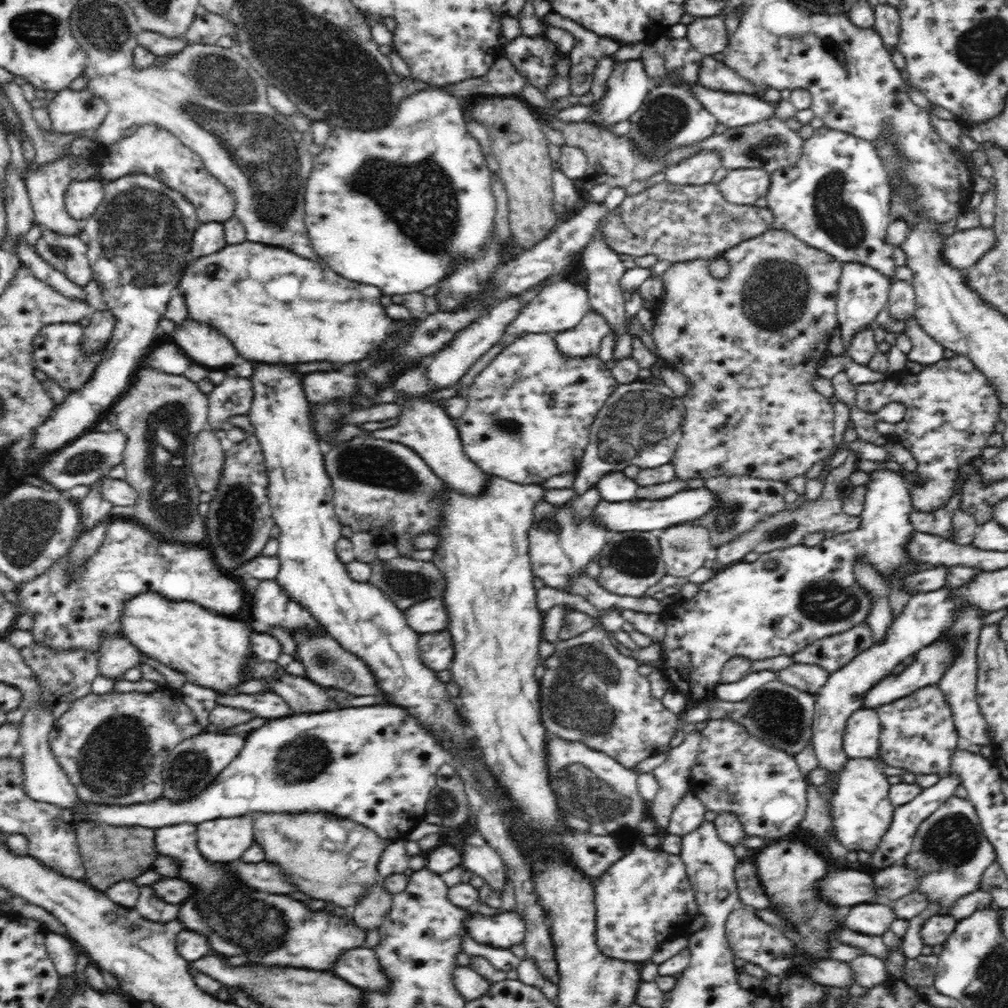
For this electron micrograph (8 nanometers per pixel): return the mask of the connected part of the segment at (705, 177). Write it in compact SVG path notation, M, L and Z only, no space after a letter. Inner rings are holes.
M703 150L672 164L664 170L664 180L680 186L712 183L714 172L722 168L722 155L718 151Z

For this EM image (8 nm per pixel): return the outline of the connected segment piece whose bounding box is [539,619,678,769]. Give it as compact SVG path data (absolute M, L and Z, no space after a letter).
M601 619L594 620L594 624L590 630L583 632L580 636L574 638L556 642L555 652L542 660L544 662L543 667L545 668L544 675L539 681L541 688L541 721L544 728L547 730L548 735L558 735L560 738L568 741L580 741L590 748L604 752L607 756L614 758L622 767L632 769L636 764L642 763L642 760L652 757L656 754L658 748L664 745L668 745L670 738L675 735L675 726L677 725L678 716L668 708L662 705L660 699L656 699L650 693L650 682L646 677L638 673L638 662L636 659L626 657L622 655L618 649L616 649L616 642L613 638L608 635L608 631L604 630L601 626Z

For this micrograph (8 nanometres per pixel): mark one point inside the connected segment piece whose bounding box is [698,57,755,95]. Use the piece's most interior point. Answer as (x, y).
(715, 75)

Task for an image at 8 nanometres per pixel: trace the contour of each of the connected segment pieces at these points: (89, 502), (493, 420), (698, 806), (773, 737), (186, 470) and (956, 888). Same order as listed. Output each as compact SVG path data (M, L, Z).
M102 481L91 485L89 494L79 502L81 523L78 532L94 529L99 523L106 522L111 515L113 505L100 495L100 484Z
M522 334L519 337L512 338L512 343L502 348L490 363L473 380L473 384L466 389L465 396L467 407L462 416L455 419L455 425L461 438L466 456L476 465L478 465L487 476L501 477L510 482L516 482L520 485L544 485L551 477L557 475L574 475L580 468L584 450L589 443L590 428L599 410L604 406L606 400L614 390L620 386L620 383L612 376L611 370L606 367L600 355L585 356L580 359L566 357L558 351L554 340L554 335L546 334Z
M690 791L682 797L678 806L672 810L667 834L679 837L686 836L692 830L696 830L708 816L708 810L702 801Z
M778 680L768 682L756 688L748 698L738 702L726 702L723 699L708 701L709 713L707 720L734 720L741 724L752 736L758 736L765 744L788 752L790 757L800 755L800 752L810 744L813 738L815 695L802 692L793 686L788 686Z
M141 365L133 375L132 385L122 393L122 395L115 401L112 406L112 411L116 412L116 423L115 427L124 435L126 435L126 448L122 452L122 465L126 471L125 481L128 482L130 487L134 488L134 491L138 491L138 499L136 499L136 506L132 516L129 516L130 520L134 523L150 529L158 539L164 541L172 541L174 543L182 543L182 545L190 545L192 547L206 546L207 545L207 527L205 524L206 518L201 516L198 512L198 506L200 506L200 494L201 491L196 485L196 479L194 479L194 474L191 469L192 454L194 452L196 436L198 432L207 427L207 414L209 411L208 408L209 397L205 395L198 389L196 382L188 380L183 374L166 374L154 369L151 369L148 366Z
M952 795L919 824L910 852L903 862L919 874L918 890L927 896L929 902L937 902L937 914L946 915L958 898L980 888L982 874L995 858L994 847L983 833L974 805L967 798Z

